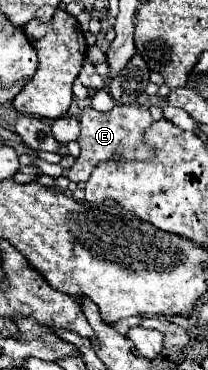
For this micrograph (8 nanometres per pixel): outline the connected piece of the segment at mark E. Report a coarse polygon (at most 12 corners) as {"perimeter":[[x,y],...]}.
{"perimeter":[[145,105],[79,111],[81,155],[67,179],[97,163],[147,161],[153,117]]}

